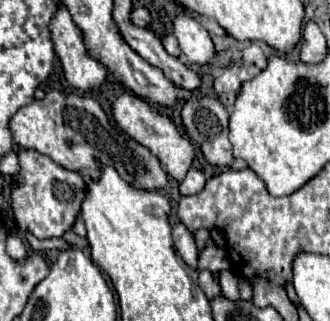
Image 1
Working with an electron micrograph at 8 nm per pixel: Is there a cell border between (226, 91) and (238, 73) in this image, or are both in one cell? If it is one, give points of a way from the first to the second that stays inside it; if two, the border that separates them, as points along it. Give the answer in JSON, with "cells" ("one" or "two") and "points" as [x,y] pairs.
{"cells":"one","points":[[232,78]]}

